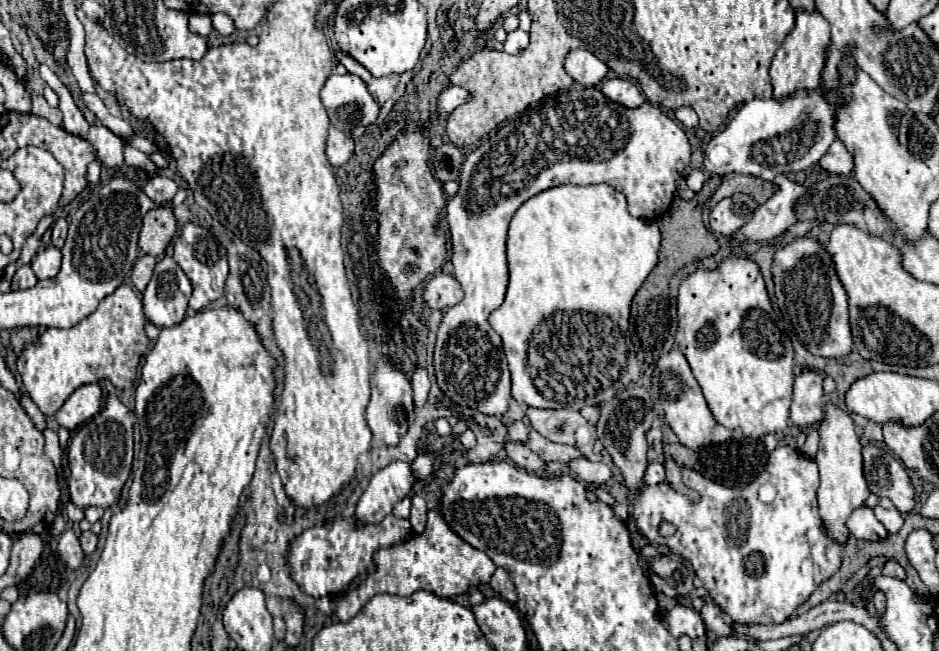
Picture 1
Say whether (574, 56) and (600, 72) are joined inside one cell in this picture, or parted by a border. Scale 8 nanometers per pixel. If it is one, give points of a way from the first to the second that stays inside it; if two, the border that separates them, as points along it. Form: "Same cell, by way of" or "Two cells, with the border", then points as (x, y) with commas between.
Same cell, by way of (588, 56)

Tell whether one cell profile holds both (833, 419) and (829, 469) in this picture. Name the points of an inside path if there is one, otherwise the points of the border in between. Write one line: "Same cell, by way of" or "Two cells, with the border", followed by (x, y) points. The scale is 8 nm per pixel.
Same cell, by way of (832, 444)

